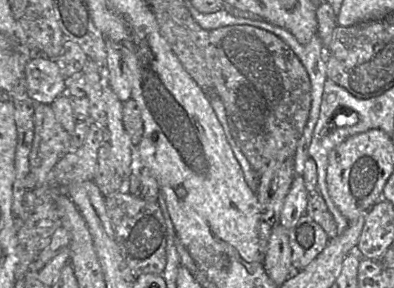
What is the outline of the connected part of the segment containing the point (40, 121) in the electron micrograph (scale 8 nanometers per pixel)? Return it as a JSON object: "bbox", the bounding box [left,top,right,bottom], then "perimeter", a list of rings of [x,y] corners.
{"bbox":[29,103,70,185],"perimeter":[[[43,103],[34,104],[34,138],[29,154],[30,173],[36,179],[37,185],[43,184],[55,166],[66,153],[70,152],[70,135],[58,122],[51,105]]]}

